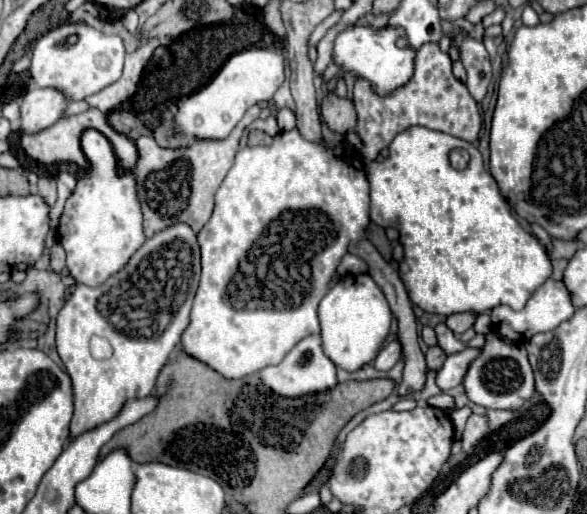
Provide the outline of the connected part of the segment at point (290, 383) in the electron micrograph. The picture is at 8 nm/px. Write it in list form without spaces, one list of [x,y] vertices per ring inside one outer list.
[[[311,334],[297,342],[287,356],[277,364],[277,366],[267,366],[259,372],[261,382],[277,396],[285,398],[297,398],[297,396],[311,396],[313,392],[325,392],[337,386],[337,374],[335,374],[335,364],[323,354],[321,348],[321,336]]]

